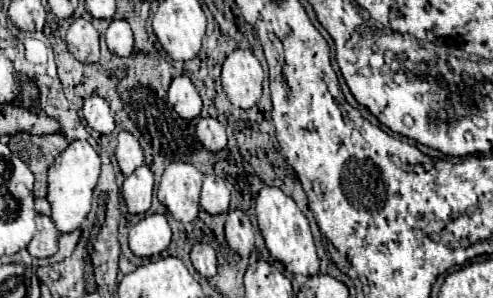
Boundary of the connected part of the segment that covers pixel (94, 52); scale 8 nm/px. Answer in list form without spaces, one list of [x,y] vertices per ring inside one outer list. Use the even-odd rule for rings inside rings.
[[[76,18],[68,28],[68,50],[80,62],[98,62],[100,60],[100,36],[96,28],[84,18]]]

